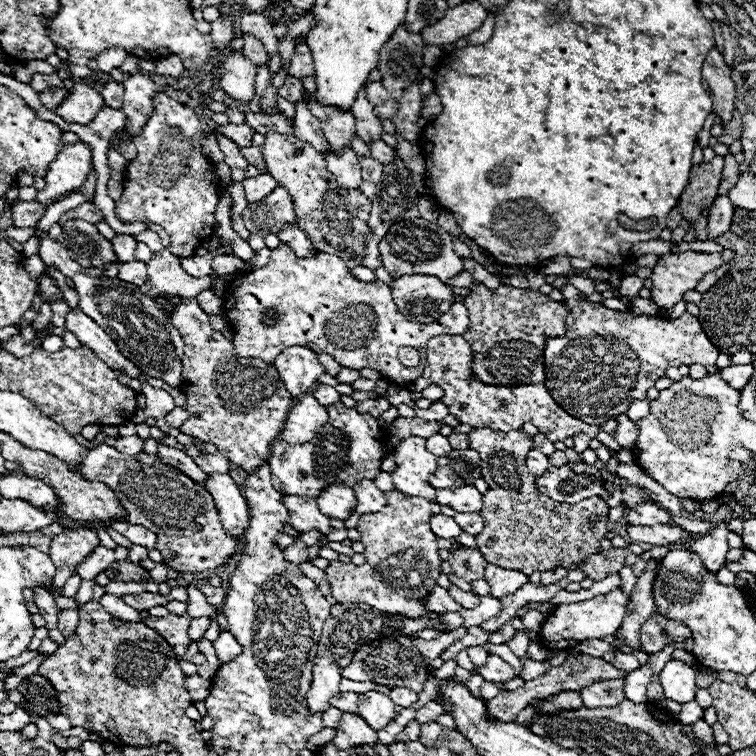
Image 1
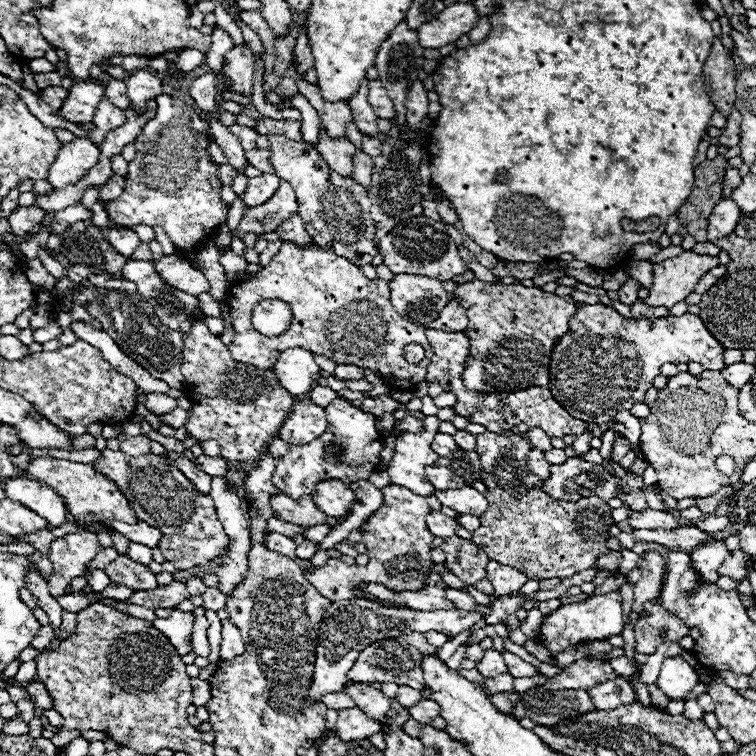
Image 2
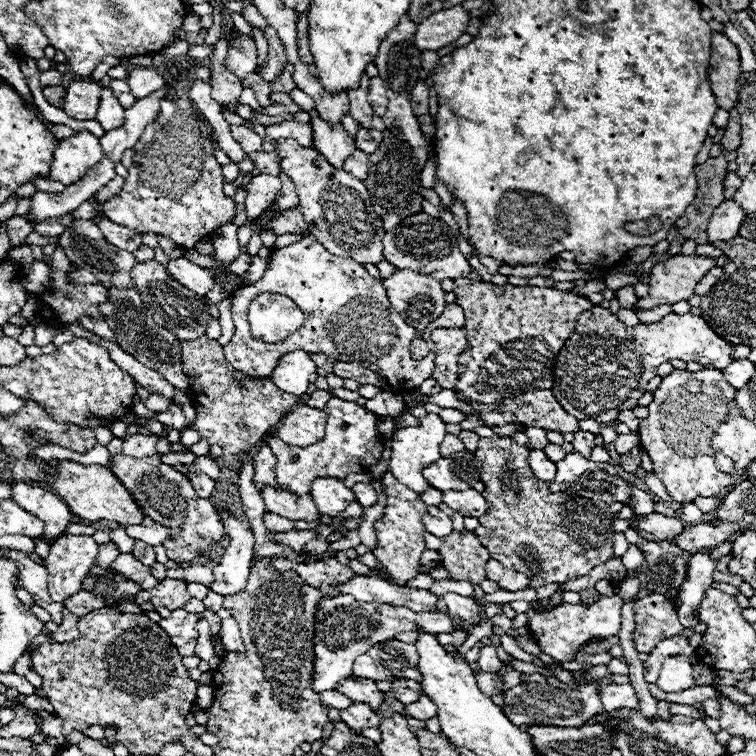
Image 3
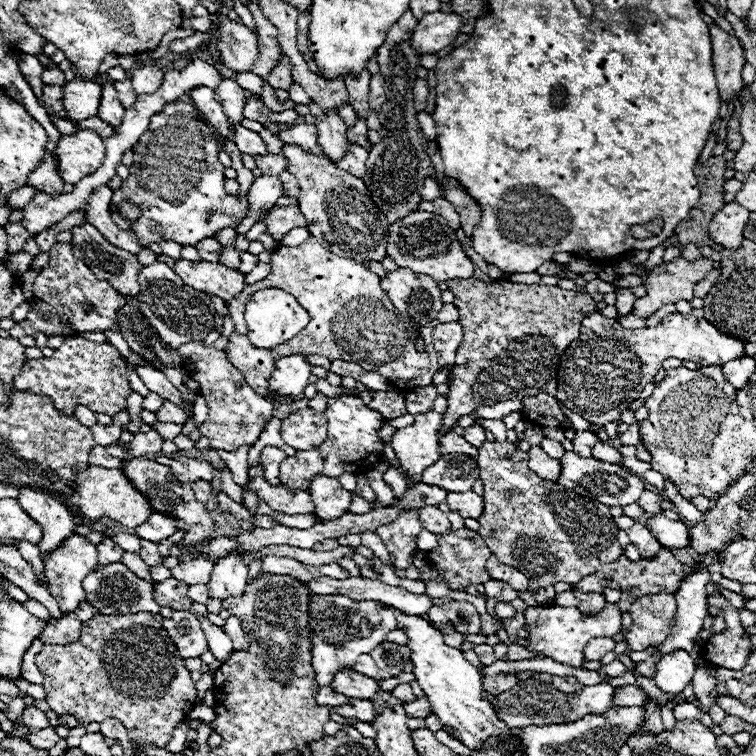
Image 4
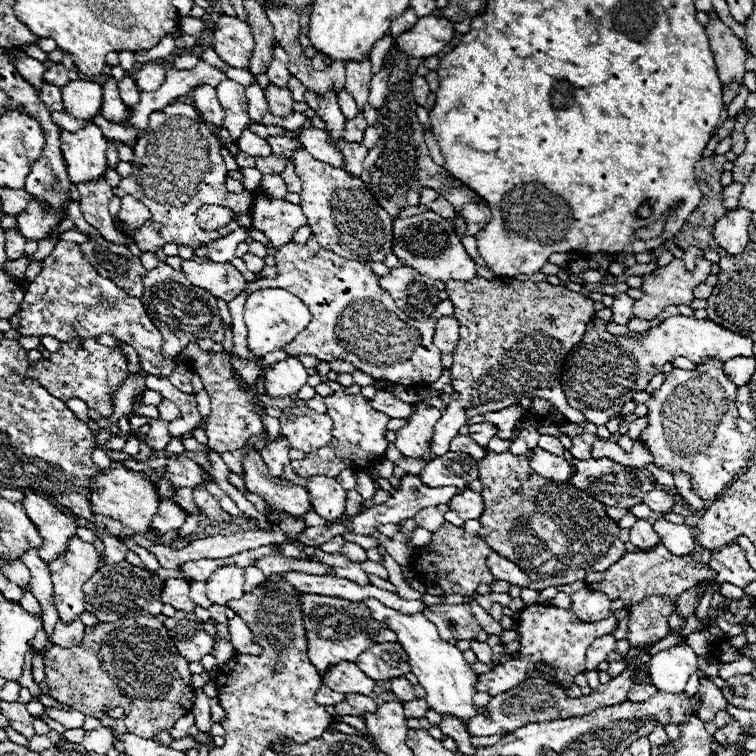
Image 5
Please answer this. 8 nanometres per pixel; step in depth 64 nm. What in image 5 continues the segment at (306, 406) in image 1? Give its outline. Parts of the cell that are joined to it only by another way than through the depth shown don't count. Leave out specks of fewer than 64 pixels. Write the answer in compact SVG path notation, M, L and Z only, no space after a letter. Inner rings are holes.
M284 408L280 420L280 434L284 434L292 448L300 452L314 452L326 446L332 438L332 420L328 414L318 414L310 408Z

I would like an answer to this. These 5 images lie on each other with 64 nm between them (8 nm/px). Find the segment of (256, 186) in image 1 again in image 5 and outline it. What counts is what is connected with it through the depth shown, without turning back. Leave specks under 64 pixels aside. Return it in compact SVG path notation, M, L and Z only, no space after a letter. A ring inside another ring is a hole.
M264 176L255 191L252 192L253 196L258 191L262 191L265 195L271 198L286 198L288 196L288 188L286 182L280 176ZM238 228L238 230L234 230L232 234L228 234L224 238L212 240L210 244L198 248L196 256L206 256L206 258L218 260L218 262L230 262L234 258L236 246L246 240L246 232L248 232L248 228Z

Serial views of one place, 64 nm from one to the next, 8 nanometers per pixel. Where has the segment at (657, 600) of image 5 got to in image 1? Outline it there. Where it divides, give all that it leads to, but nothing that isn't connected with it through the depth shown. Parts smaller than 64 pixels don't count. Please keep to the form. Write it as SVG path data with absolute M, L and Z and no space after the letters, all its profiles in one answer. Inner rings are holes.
M658 610L640 628L640 648L646 654L654 654L670 642L684 642L688 638L692 638L692 630L684 622L670 620Z

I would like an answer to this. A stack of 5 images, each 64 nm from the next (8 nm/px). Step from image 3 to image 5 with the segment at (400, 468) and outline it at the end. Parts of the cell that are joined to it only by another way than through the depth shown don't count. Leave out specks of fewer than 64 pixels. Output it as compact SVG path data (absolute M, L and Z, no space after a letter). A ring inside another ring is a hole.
M416 406L414 412L408 416L408 424L396 432L394 446L398 448L398 452L402 456L428 458L428 442L432 440L432 430L440 416L442 412L438 408Z

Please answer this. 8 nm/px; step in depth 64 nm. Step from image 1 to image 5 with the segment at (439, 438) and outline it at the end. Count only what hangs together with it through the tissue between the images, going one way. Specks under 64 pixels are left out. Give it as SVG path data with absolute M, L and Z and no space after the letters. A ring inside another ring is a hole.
M456 436L450 442L450 450L452 452L464 452L464 454L472 456L476 462L480 462L486 456L486 448L480 446L480 444L476 444L470 436Z

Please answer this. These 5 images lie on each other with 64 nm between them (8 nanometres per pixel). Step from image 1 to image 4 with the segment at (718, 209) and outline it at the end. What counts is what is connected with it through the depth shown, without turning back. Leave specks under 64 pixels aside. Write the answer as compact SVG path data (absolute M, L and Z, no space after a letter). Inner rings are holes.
M724 204L724 208L712 218L712 224L708 226L710 238L724 246L738 250L742 240L744 240L744 228L750 220L750 212L742 208L740 204Z

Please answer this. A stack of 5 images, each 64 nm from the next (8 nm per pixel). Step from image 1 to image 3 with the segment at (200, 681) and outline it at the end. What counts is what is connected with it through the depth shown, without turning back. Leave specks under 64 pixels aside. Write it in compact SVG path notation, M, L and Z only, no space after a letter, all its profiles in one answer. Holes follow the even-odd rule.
M198 686L198 696L196 696L196 704L202 708L210 708L212 704L212 686Z

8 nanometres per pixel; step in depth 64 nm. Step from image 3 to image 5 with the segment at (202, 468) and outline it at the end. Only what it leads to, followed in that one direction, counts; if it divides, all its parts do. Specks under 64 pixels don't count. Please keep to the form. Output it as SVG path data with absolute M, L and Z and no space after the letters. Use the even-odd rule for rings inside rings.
M172 456L168 458L168 466L166 466L166 474L170 476L172 488L194 488L196 484L200 484L204 478L210 480L210 474L202 474L202 466L196 464L194 460L186 458L186 456Z

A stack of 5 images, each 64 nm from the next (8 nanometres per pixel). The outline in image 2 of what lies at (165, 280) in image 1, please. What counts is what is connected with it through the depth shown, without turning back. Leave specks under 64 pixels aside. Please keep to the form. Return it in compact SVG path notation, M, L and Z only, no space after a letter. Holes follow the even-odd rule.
M164 256L162 260L154 262L154 266L168 284L182 288L184 292L190 292L194 296L200 296L210 288L206 276L196 270L184 256Z

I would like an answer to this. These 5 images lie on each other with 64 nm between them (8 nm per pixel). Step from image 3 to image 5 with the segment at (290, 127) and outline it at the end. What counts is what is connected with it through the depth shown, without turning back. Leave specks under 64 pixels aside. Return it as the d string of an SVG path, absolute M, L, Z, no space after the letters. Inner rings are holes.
M304 128L304 130L300 130L298 140L304 144L306 152L310 152L316 160L324 160L332 168L342 168L344 166L344 156L342 156L340 148L336 148L328 140L326 132L322 132L318 128Z

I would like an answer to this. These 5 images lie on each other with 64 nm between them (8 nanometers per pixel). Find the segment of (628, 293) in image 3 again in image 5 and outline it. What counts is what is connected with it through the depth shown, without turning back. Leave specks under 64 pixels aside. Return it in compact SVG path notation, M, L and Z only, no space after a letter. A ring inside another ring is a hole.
M614 294L614 304L610 306L612 320L616 324L628 324L632 320L632 304L634 304L634 300L630 296Z

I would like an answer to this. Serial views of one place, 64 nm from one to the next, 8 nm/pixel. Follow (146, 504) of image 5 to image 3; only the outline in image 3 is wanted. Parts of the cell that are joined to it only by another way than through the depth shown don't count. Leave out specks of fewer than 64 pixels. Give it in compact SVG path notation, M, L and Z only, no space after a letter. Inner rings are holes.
M62 462L58 466L60 478L52 482L52 488L56 490L62 500L66 500L66 506L70 508L72 514L80 516L82 520L88 522L98 522L98 520L112 520L124 526L140 524L144 520L144 514L138 506L138 502L130 496L130 492L122 486L122 482L114 476L114 472L106 466L84 466L78 462Z

